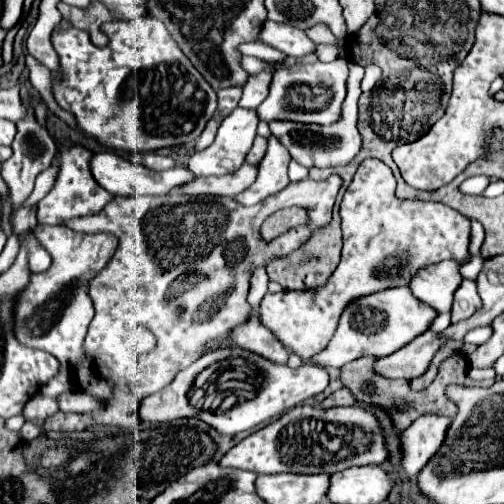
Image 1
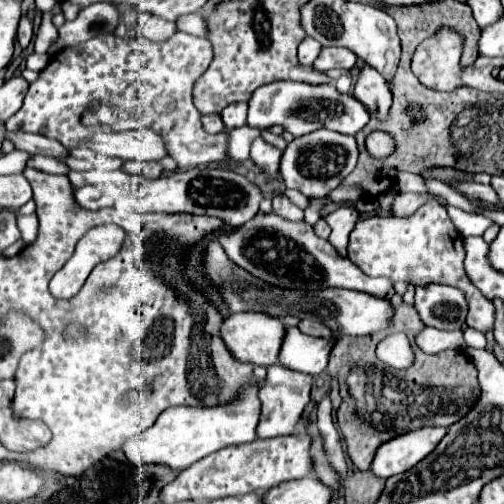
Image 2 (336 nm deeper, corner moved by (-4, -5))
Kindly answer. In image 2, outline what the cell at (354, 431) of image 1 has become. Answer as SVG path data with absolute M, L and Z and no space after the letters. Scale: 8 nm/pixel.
M284 435L272 439L254 439L244 445L224 447L188 469L184 469L172 483L168 483L160 499L168 503L192 499L192 501L212 501L230 495L246 495L252 491L268 491L284 481L302 479L312 473L312 457L310 457L310 435Z

